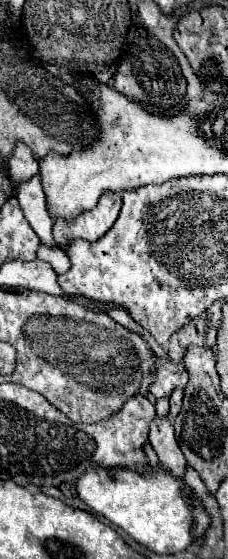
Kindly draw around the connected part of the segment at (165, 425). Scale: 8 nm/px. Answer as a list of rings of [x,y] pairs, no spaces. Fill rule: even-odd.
[[[167,414],[167,416],[155,416],[151,420],[151,428],[149,428],[149,442],[153,444],[157,456],[159,456],[159,462],[171,470],[171,474],[183,478],[183,472],[185,472],[185,456],[175,440],[175,434],[173,434],[173,418]]]

